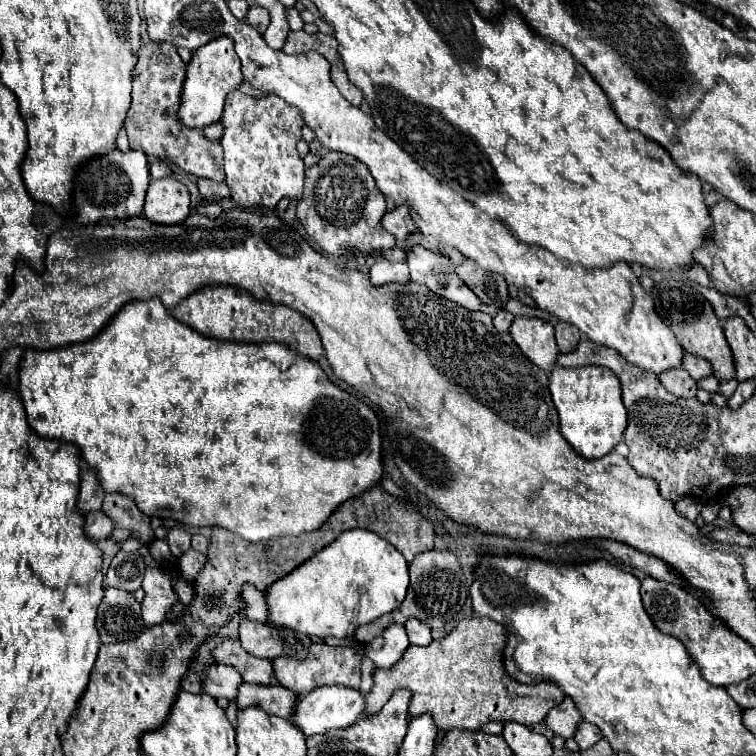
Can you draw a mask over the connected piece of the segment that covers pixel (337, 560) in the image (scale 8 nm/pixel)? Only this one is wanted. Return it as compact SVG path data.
M352 529L266 589L268 625L320 639L352 637L360 625L394 611L404 601L406 589L406 559L376 533Z

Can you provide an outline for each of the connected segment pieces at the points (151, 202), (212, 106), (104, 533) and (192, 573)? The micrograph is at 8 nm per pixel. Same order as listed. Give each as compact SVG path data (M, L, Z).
M172 177L150 181L144 217L160 225L178 225L180 221L184 221L184 217L188 217L188 213L190 213L190 193L186 185L182 185Z
M218 37L208 45L196 49L192 61L186 65L186 79L180 95L180 105L178 105L178 121L188 129L204 129L216 123L222 115L224 97L230 91L238 89L240 83L242 83L240 59L236 57L232 39Z
M88 513L84 519L84 533L92 539L92 541L104 541L110 533L112 533L112 521L102 513Z
M188 549L188 553L184 553L180 559L178 559L178 565L180 565L180 571L184 573L184 577L188 581L194 581L196 575L204 569L206 565L206 555L194 551L194 549Z

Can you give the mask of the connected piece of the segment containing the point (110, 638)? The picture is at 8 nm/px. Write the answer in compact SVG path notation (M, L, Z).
M106 587L104 599L98 607L96 629L102 643L132 641L142 631L140 605L134 601L132 593L122 589Z

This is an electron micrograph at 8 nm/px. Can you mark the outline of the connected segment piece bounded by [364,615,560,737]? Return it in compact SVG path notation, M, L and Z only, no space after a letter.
M474 615L460 621L444 639L432 641L426 647L410 645L396 665L374 671L374 685L364 693L364 717L374 717L394 691L408 689L412 693L408 719L430 713L438 737L450 729L476 731L490 721L516 721L526 727L542 723L548 711L560 703L560 689L548 683L522 685L504 677L504 671L500 669L500 649L504 643L506 631L502 625Z

